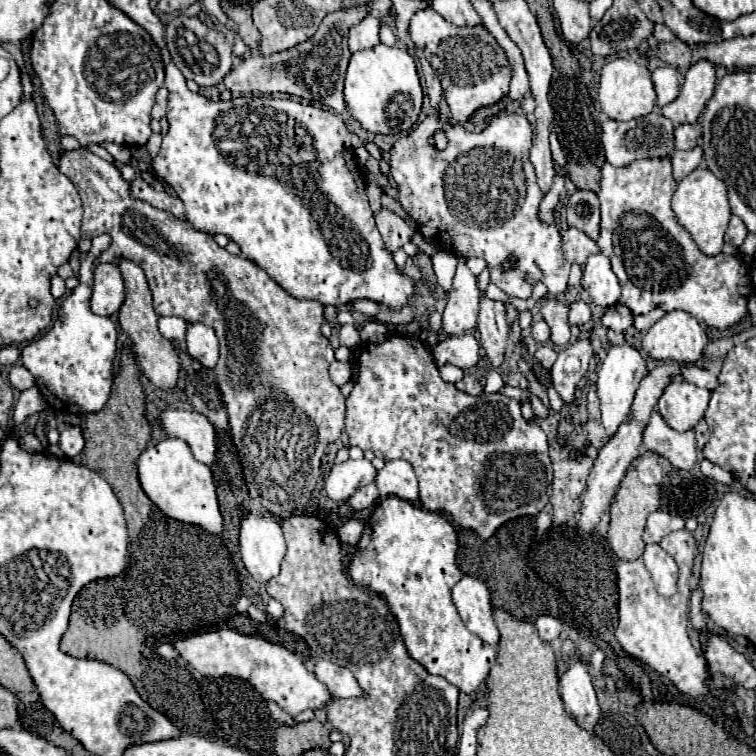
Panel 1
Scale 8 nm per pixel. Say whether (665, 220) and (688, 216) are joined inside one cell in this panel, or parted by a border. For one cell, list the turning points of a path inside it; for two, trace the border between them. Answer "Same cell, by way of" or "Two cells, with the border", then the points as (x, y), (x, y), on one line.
Two cells, with the border (678, 181), (671, 206), (673, 207), (673, 212), (677, 215), (679, 224), (693, 237), (695, 244), (701, 249), (701, 252), (709, 256), (722, 253)

